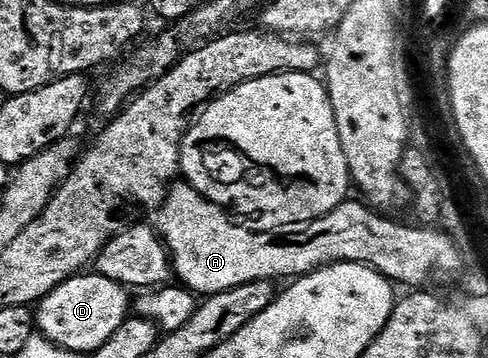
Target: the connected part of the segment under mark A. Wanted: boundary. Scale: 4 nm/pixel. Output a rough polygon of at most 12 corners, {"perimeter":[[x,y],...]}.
{"perimeter":[[180,179],[155,214],[196,295],[341,261],[397,286],[463,267],[439,227],[363,200],[257,233]]}

